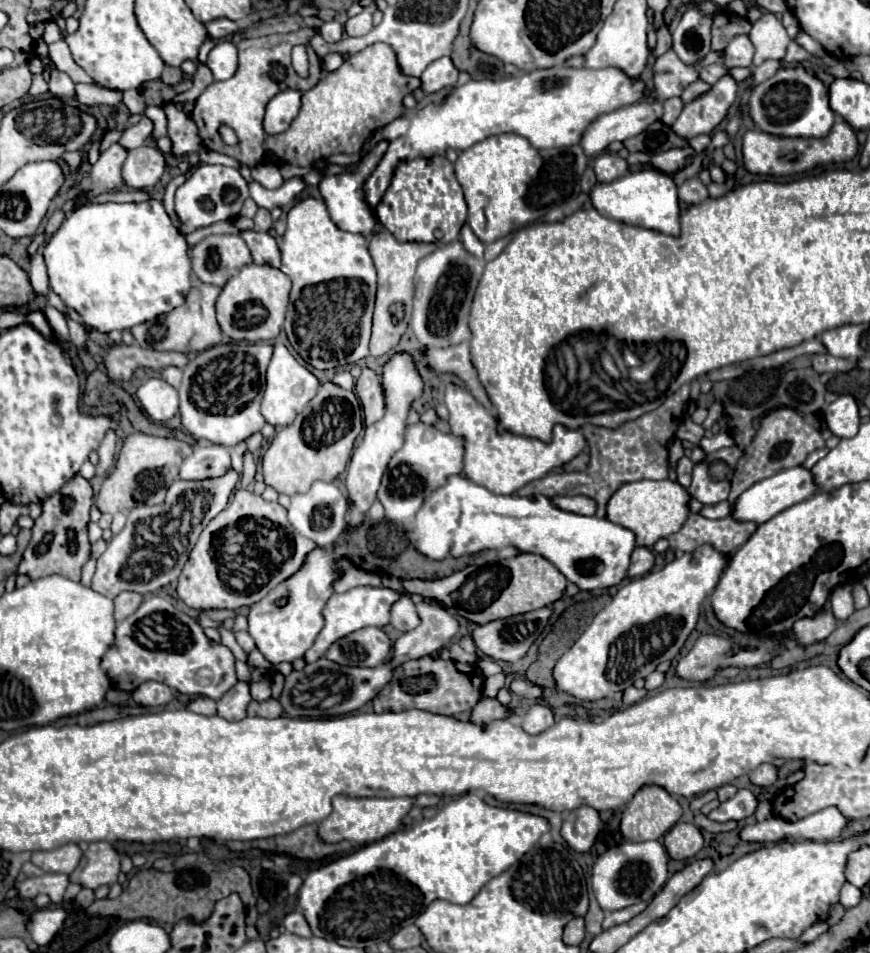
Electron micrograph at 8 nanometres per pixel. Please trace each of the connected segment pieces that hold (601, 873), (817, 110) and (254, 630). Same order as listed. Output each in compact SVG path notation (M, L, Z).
M624 842L596 858L592 868L592 890L602 910L622 910L636 902L650 902L668 880L668 854L662 842Z
M802 66L782 68L766 84L756 86L750 96L750 116L756 128L776 136L822 138L834 124L834 112L828 106L828 88Z
M332 546L330 548L316 548L312 554L308 554L304 566L288 578L288 582L282 582L272 590L264 600L256 602L256 606L250 606L248 614L248 632L256 642L256 648L262 652L262 656L270 664L280 662L294 662L304 656L304 652L312 646L318 632L324 626L322 608L326 600L332 596L332 584L340 576L334 568L336 556Z

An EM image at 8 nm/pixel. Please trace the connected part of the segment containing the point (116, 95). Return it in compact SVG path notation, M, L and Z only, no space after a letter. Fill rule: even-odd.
M76 84L76 98L86 106L104 104L104 106L114 108L122 102L122 92L110 90L110 88L98 86L98 84Z

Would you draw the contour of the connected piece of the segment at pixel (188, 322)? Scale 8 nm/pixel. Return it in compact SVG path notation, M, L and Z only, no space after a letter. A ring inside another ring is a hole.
M198 284L196 288L190 289L184 306L175 308L164 316L158 316L152 322L138 324L138 326L130 328L130 332L142 348L146 346L146 350L156 348L156 352L182 352L182 354L194 352L195 357L204 350L222 343L222 331L216 319L214 304L221 289L212 284ZM160 334L164 334L164 336L160 336Z

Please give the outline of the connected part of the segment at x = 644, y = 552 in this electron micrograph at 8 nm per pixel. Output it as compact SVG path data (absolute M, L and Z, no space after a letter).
M636 548L634 554L632 554L632 564L630 564L630 570L628 570L628 576L630 578L638 578L638 576L644 576L652 570L654 566L654 554L650 548Z

